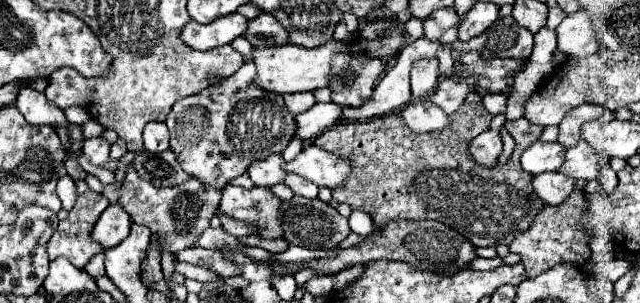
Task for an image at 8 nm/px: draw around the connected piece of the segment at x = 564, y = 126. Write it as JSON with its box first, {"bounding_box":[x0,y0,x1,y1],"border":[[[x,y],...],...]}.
{"bounding_box":[557,104,613,148],"border":[[[581,104],[573,110],[567,112],[565,120],[561,120],[559,124],[559,136],[557,136],[557,142],[563,144],[565,148],[571,148],[573,144],[579,142],[579,130],[581,130],[581,124],[589,122],[589,120],[595,120],[595,118],[601,118],[603,120],[613,120],[613,112],[609,112],[607,108],[601,108],[597,104]]]}

